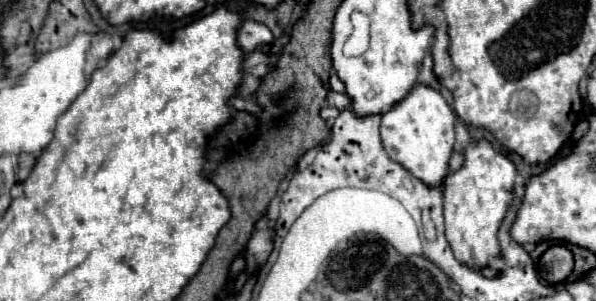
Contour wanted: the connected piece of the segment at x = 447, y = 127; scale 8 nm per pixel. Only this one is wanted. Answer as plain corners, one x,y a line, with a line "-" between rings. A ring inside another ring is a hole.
415,85
409,97
381,115
381,141
385,153
421,179
427,187
443,187
449,175
449,159
455,143
455,115
441,93

